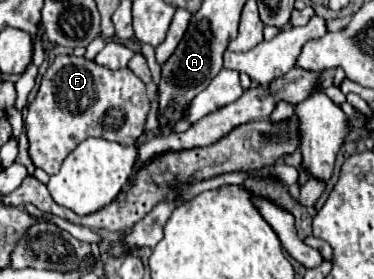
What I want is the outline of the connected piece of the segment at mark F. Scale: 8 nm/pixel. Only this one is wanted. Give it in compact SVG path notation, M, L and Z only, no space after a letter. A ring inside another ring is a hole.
M57 56L47 68L35 100L27 106L27 138L33 164L47 174L57 174L67 154L85 138L105 138L133 146L143 134L149 112L145 84L129 70L101 68L93 60Z

